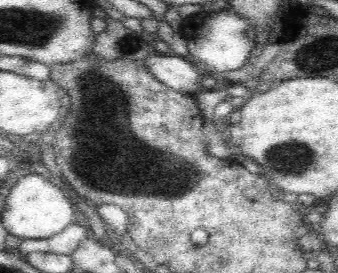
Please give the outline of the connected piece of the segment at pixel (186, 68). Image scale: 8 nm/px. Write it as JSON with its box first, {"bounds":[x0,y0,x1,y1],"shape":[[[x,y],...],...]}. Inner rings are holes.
{"bounds":[145,52,204,93],"shape":[[[172,52],[166,54],[151,53],[145,62],[147,70],[161,80],[163,85],[180,92],[195,93],[197,81],[204,75],[188,57],[180,57]]]}

